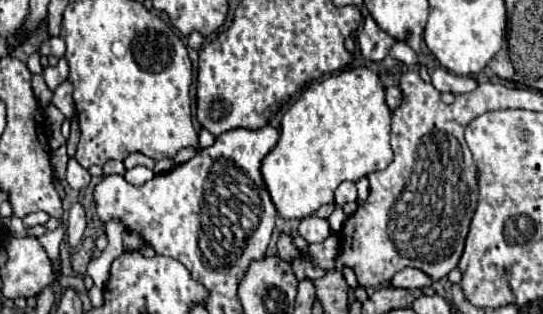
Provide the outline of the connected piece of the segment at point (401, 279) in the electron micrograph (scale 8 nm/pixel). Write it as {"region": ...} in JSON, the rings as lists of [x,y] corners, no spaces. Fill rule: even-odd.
{"region":[[[401,269],[399,273],[395,273],[395,277],[391,279],[393,287],[405,287],[405,289],[417,289],[417,287],[431,287],[431,277],[427,277],[427,273],[423,273],[421,269]]]}

